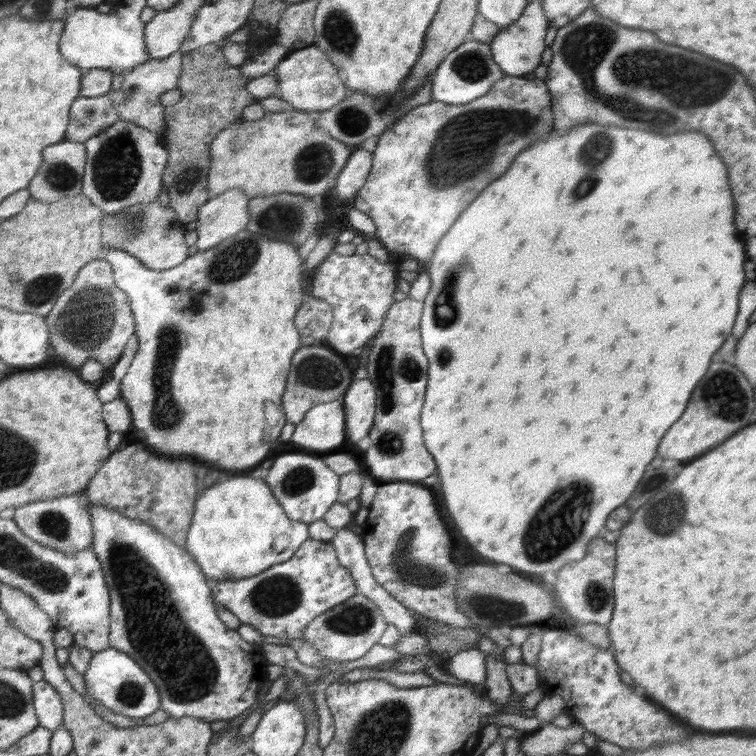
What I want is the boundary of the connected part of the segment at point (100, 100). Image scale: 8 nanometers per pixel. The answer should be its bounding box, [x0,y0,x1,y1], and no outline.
[66,95,120,143]

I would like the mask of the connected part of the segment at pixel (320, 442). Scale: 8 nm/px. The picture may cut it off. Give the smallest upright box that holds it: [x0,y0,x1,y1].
[292,399,347,450]

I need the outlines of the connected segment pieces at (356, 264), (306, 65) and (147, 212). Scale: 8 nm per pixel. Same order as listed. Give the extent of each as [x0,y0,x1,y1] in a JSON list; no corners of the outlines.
[[310,250,400,356],[269,45,348,111],[102,199,188,270]]

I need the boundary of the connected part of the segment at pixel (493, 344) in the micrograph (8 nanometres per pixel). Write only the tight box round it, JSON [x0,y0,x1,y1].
[420,122,748,587]

